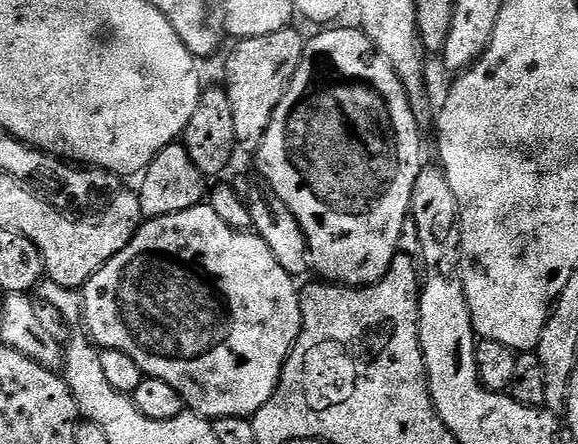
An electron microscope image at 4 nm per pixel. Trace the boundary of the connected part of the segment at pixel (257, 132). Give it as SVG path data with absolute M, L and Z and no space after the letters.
M290 26L275 34L237 40L225 60L223 87L227 98L231 98L231 115L240 151L256 153L267 134L267 126L271 126L279 102L283 102L283 94L287 94L291 86L291 78L295 78L295 70L299 70L307 40L295 28Z

